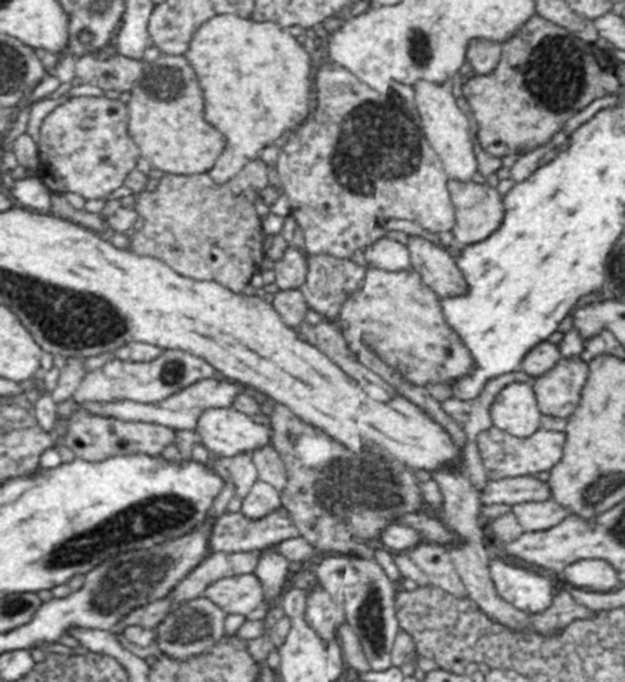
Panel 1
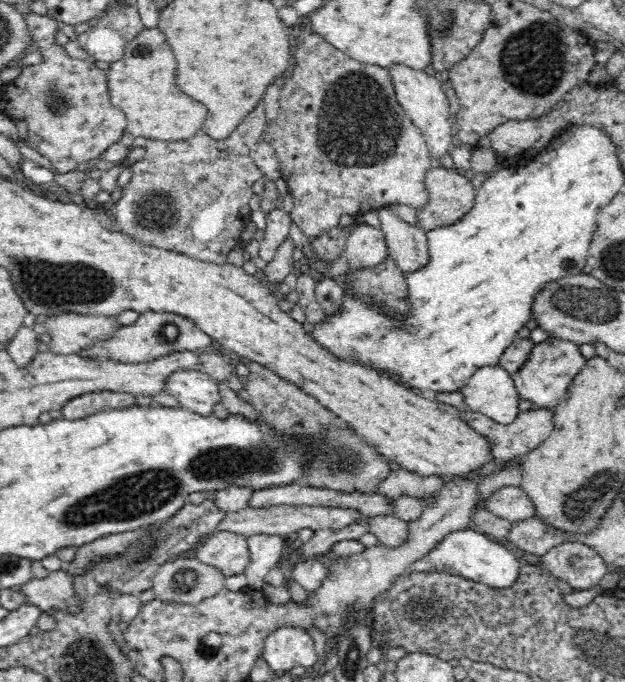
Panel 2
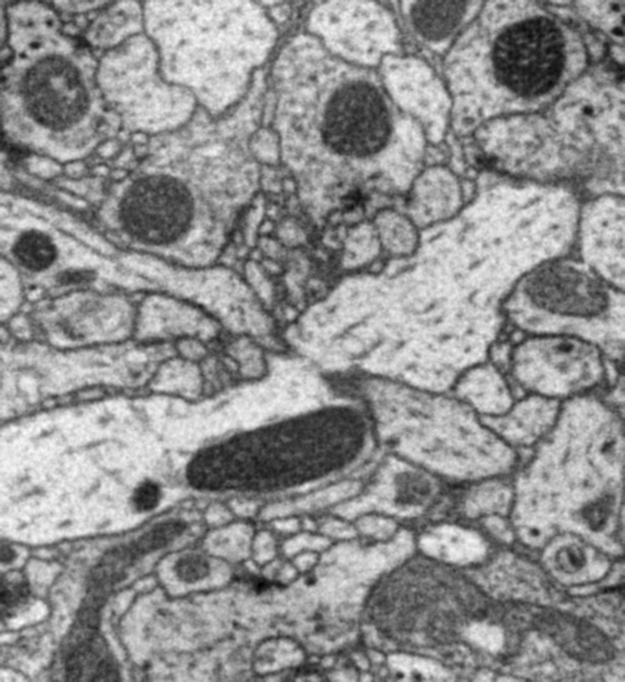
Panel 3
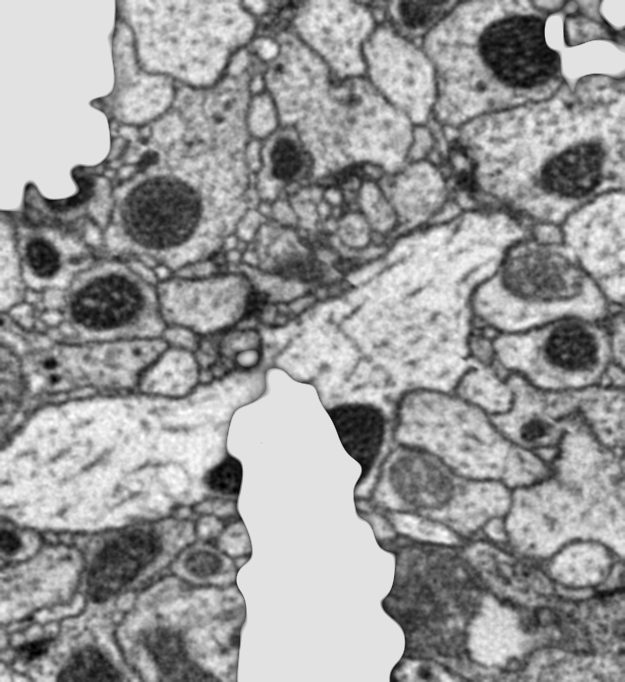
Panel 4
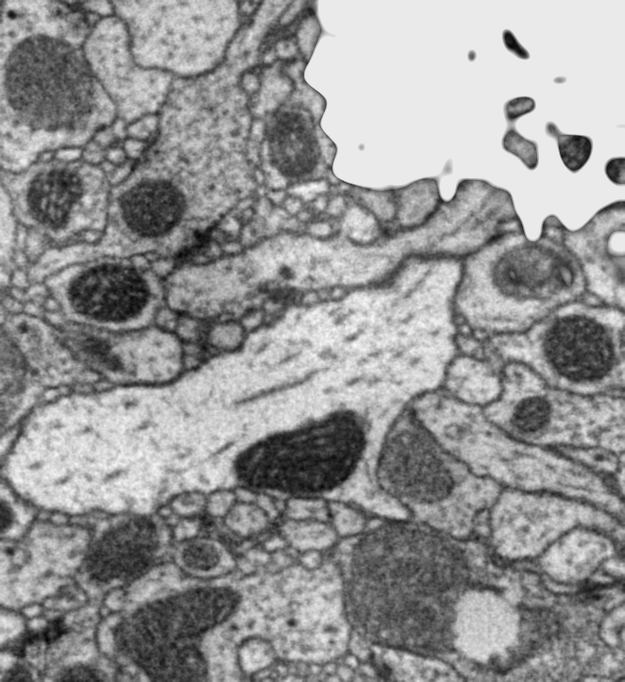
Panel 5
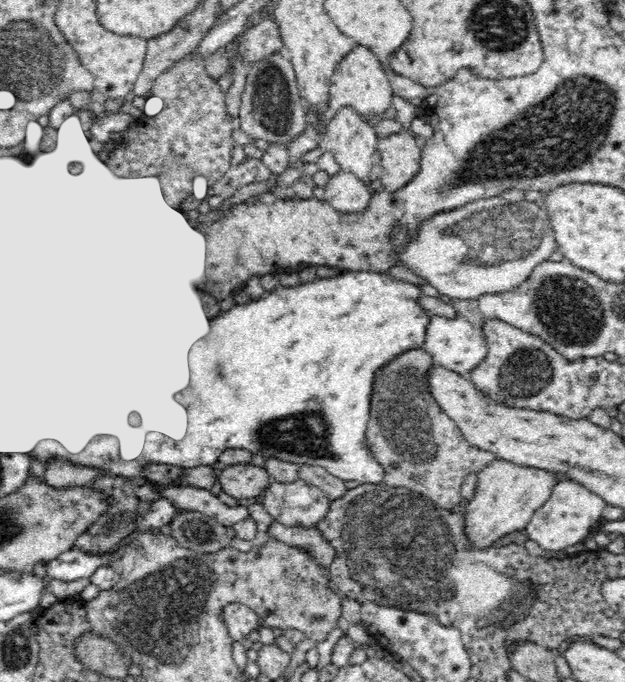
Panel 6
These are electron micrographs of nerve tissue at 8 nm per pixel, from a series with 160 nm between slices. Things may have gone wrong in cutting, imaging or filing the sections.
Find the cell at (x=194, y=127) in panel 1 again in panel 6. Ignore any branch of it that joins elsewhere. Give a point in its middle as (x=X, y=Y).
(x=116, y=62)

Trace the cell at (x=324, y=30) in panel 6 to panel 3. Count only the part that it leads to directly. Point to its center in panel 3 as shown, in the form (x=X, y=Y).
(x=355, y=28)

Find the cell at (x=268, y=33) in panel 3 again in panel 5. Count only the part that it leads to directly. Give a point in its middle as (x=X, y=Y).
(x=179, y=22)

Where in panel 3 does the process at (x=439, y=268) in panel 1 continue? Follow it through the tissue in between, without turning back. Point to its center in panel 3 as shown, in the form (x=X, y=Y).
(x=399, y=236)

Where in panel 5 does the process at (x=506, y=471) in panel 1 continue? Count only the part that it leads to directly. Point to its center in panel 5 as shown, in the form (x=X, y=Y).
(x=529, y=411)

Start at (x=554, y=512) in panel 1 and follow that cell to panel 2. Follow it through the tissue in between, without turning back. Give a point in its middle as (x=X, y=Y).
(x=512, y=503)

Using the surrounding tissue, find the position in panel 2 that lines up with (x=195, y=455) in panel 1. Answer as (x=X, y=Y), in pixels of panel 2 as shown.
(x=182, y=428)

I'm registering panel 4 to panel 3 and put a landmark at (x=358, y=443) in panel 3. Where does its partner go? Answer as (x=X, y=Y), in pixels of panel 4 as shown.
(x=364, y=447)

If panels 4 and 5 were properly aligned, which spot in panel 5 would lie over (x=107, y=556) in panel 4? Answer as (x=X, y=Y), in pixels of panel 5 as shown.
(x=101, y=552)

